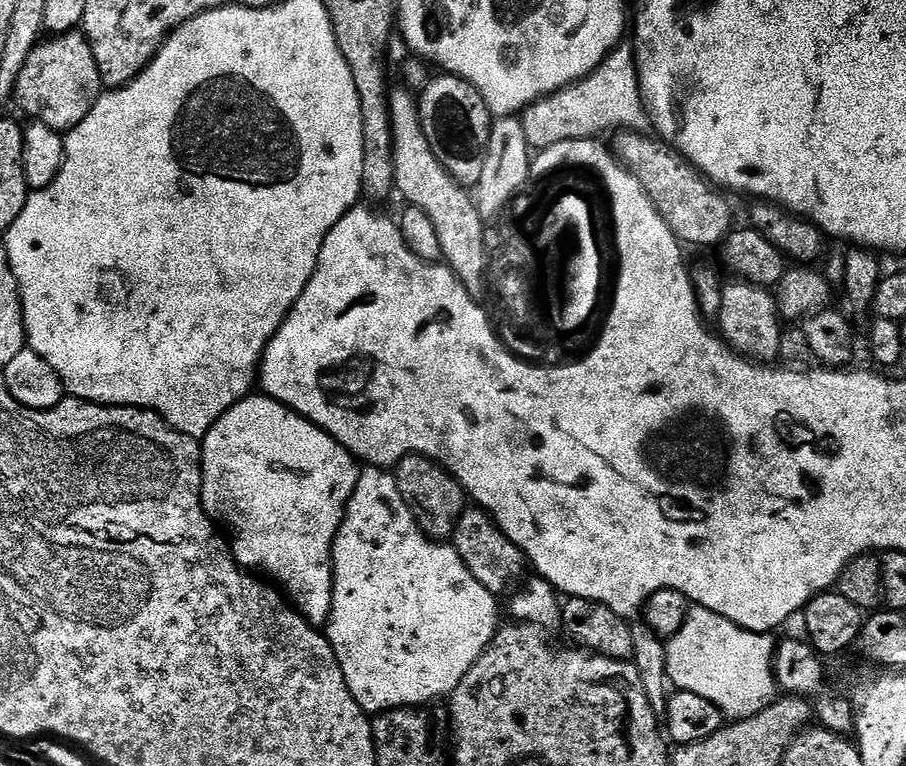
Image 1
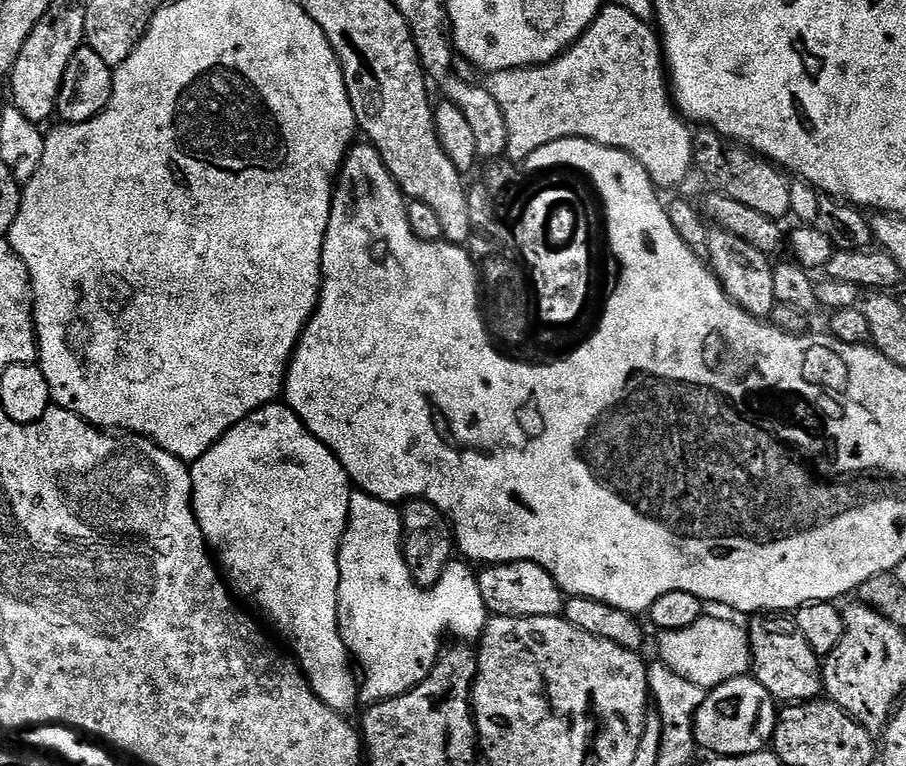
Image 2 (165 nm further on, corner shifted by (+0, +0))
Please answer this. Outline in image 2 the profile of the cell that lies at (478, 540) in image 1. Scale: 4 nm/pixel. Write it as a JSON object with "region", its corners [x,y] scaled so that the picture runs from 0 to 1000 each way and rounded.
{"region":[[[568,731],[565,736],[534,739],[529,743],[528,756],[532,786],[536,786],[543,804],[598,807],[616,804],[623,798],[625,774],[614,764],[609,751],[597,736],[584,731]]]}

